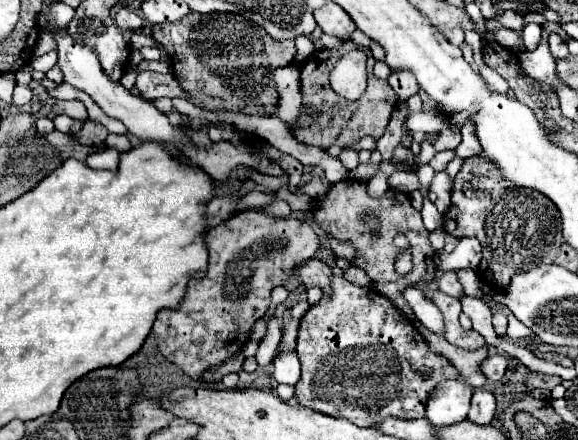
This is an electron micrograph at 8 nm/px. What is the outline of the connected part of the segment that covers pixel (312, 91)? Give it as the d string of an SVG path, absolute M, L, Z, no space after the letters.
M347 40L341 48L337 50L319 50L317 54L313 54L307 64L301 68L301 90L303 90L303 104L307 104L311 110L321 110L321 114L317 114L317 118L309 116L307 114L307 108L301 112L299 116L299 124L301 128L293 128L295 136L299 142L303 144L309 144L309 146L319 146L319 148L329 148L331 144L337 144L341 148L349 148L353 146L357 140L361 140L363 136L373 136L375 140L379 140L389 124L389 118L391 118L391 112L395 110L397 106L397 96L393 92L393 88L387 84L387 80L381 80L373 74L373 64L375 64L375 58L371 56L371 50L367 50L367 56L369 56L369 84L367 84L367 90L365 94L355 100L355 102L349 102L341 96L337 96L333 90L331 90L331 84L329 84L329 70L335 66L337 62L337 52L347 52L347 50L353 50L357 48L351 40Z

